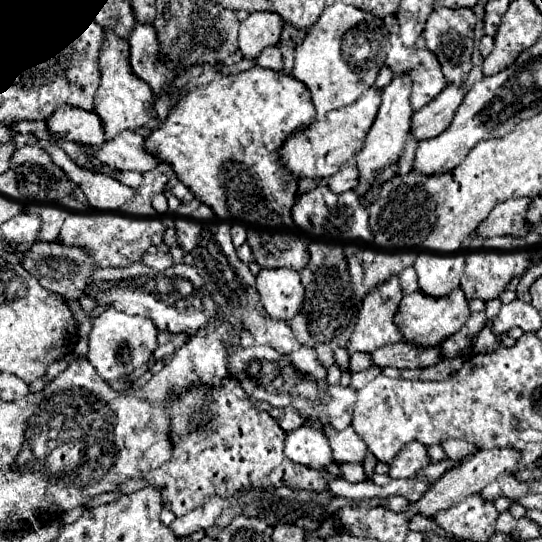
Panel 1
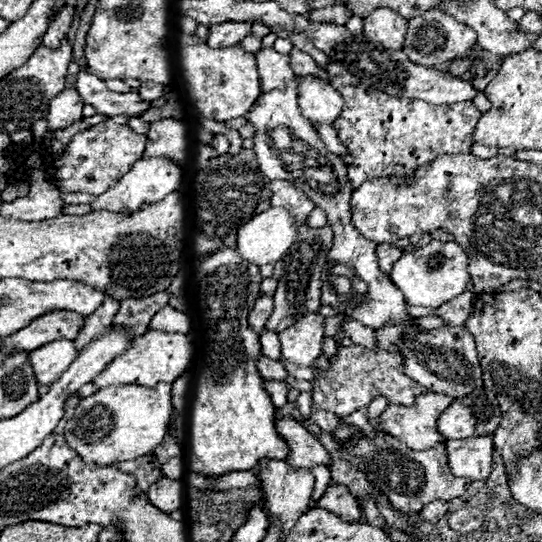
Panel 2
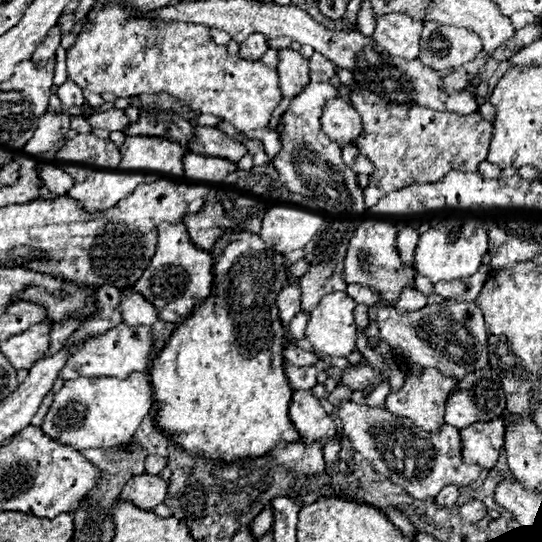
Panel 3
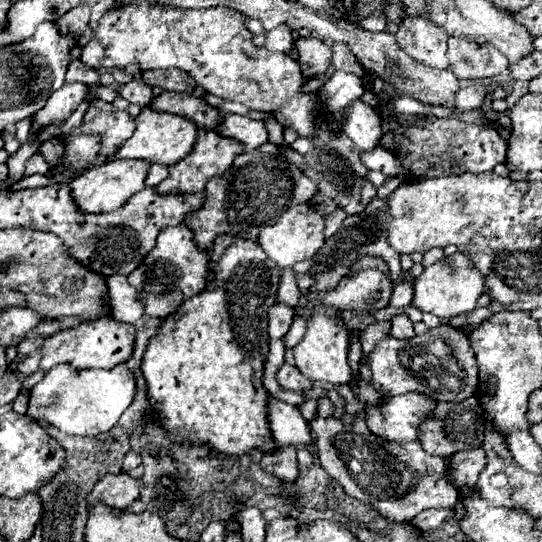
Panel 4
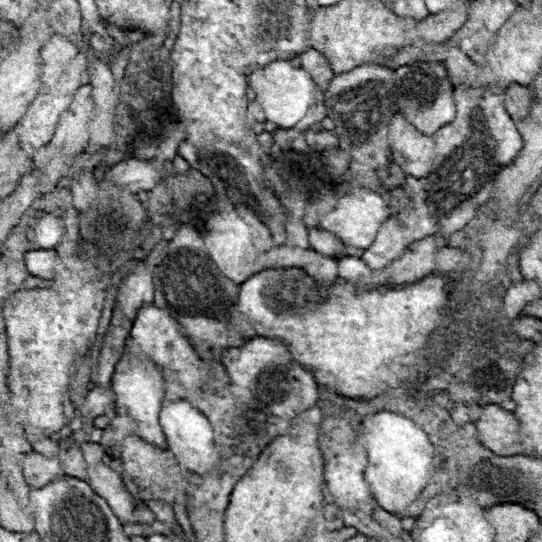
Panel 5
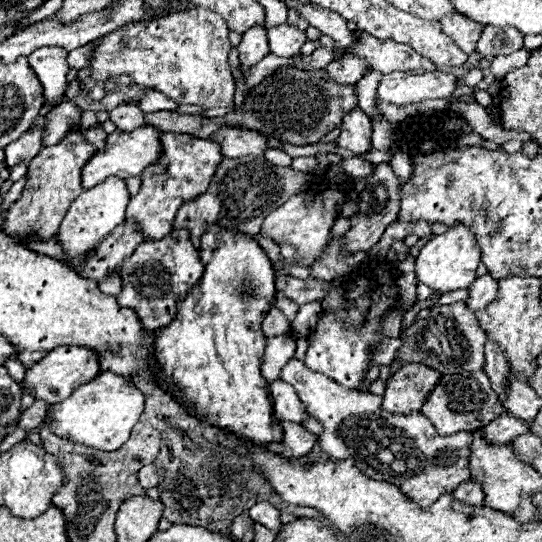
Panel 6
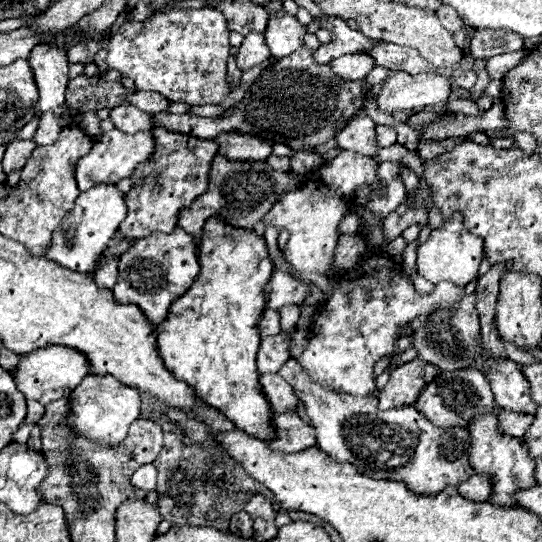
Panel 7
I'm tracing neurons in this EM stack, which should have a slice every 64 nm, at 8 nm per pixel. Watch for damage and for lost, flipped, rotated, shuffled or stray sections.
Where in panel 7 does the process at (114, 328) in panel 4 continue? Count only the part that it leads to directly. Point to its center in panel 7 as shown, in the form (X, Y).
(49, 375)

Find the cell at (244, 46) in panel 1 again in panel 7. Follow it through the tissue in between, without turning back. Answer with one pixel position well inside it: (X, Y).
(137, 522)

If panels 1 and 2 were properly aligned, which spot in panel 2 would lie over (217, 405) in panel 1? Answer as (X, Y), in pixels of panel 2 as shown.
(377, 175)

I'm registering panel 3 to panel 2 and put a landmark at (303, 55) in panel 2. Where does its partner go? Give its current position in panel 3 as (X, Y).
(323, 66)

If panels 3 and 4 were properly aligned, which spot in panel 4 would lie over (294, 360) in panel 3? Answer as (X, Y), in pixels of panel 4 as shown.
(281, 376)

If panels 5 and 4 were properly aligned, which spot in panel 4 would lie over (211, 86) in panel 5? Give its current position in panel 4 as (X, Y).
(455, 210)

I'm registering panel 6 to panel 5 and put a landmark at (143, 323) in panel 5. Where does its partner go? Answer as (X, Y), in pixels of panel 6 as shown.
(205, 149)

